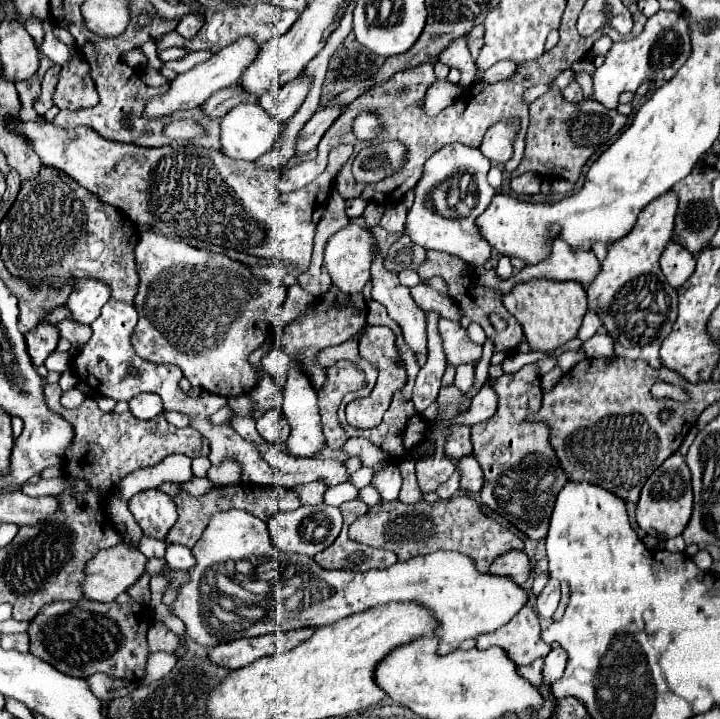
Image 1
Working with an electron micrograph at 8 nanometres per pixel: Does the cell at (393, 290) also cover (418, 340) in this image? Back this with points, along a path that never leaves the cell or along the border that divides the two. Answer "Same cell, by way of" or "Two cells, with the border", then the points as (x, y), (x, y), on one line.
Same cell, by way of (408, 315)

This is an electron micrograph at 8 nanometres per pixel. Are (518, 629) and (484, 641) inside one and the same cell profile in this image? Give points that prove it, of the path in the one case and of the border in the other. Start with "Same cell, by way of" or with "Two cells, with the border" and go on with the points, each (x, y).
Same cell, by way of (502, 638)

